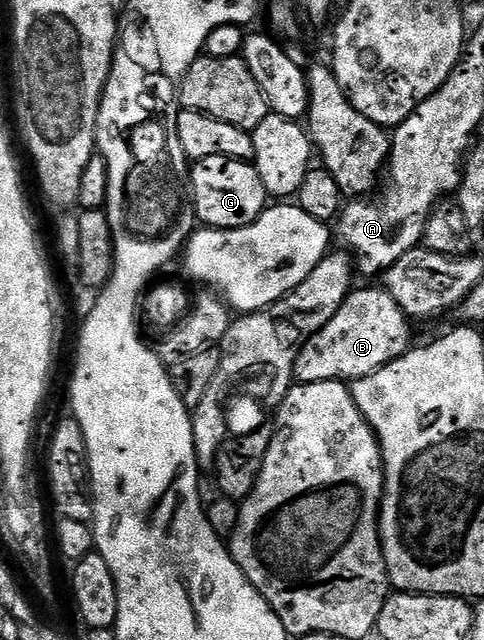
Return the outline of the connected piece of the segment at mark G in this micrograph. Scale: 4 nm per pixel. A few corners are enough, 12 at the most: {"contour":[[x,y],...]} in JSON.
{"contour":[[198,160],[187,188],[206,228],[245,228],[267,207],[248,160]]}

